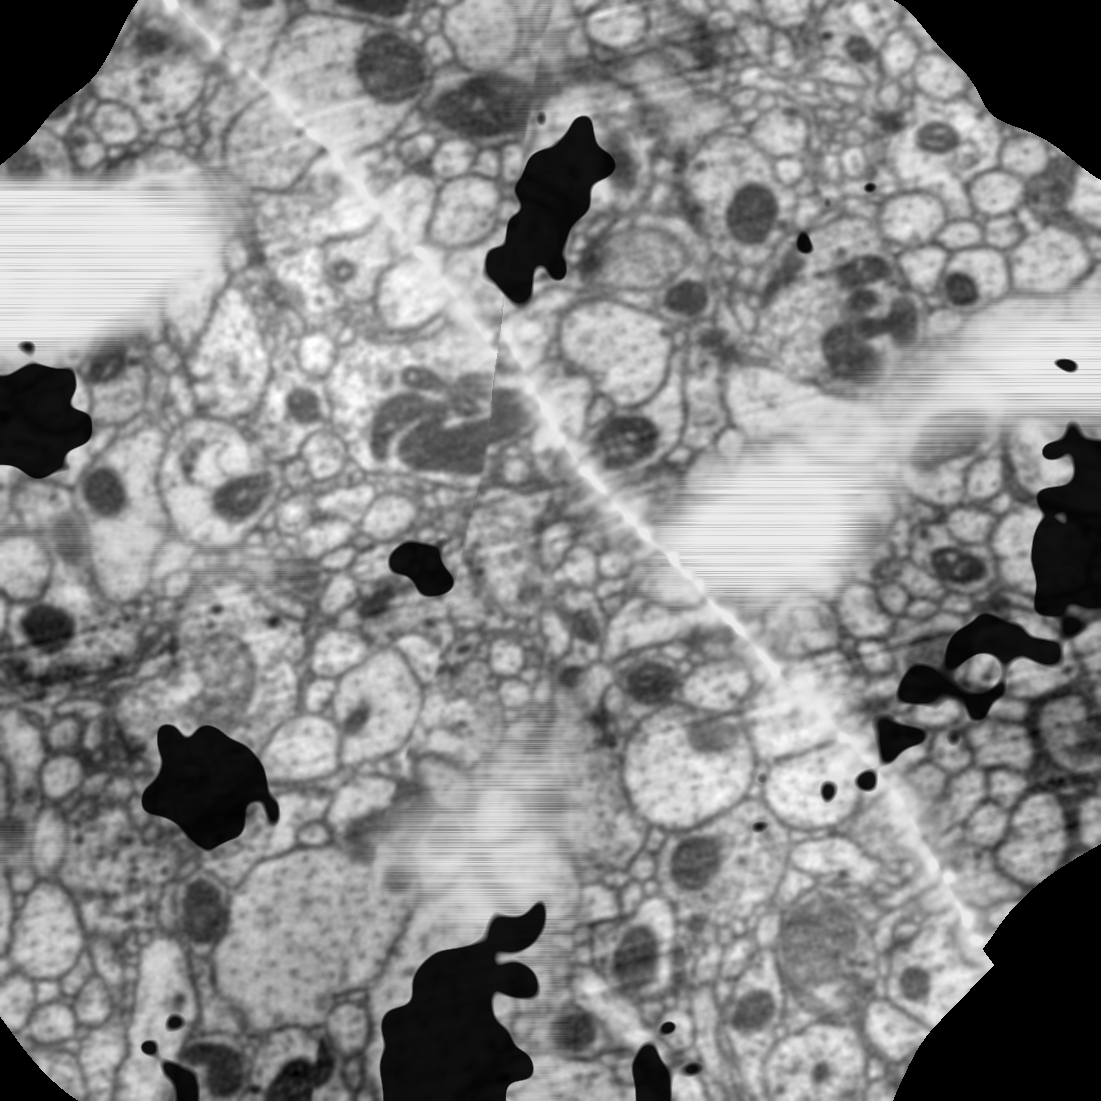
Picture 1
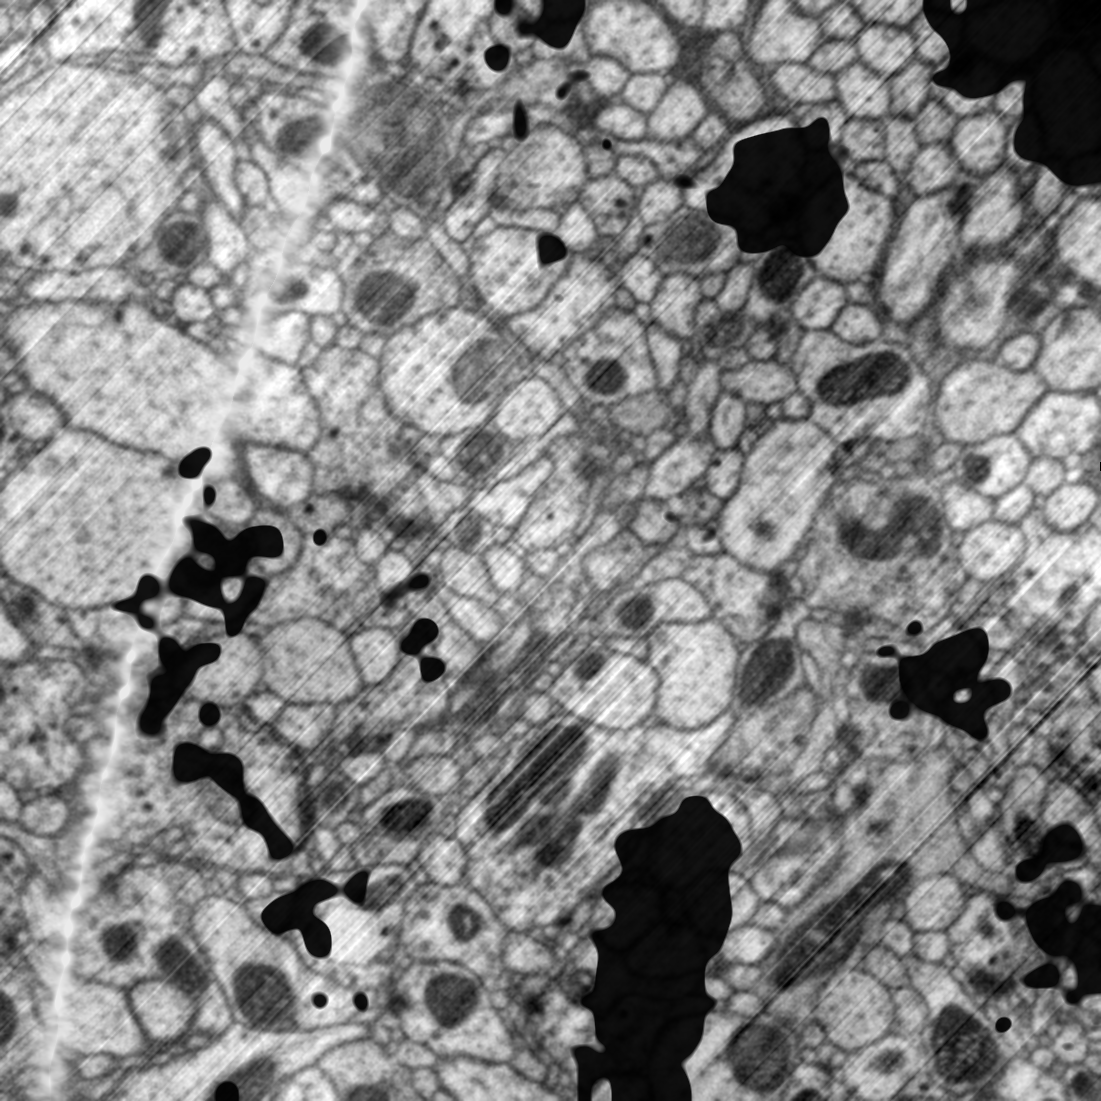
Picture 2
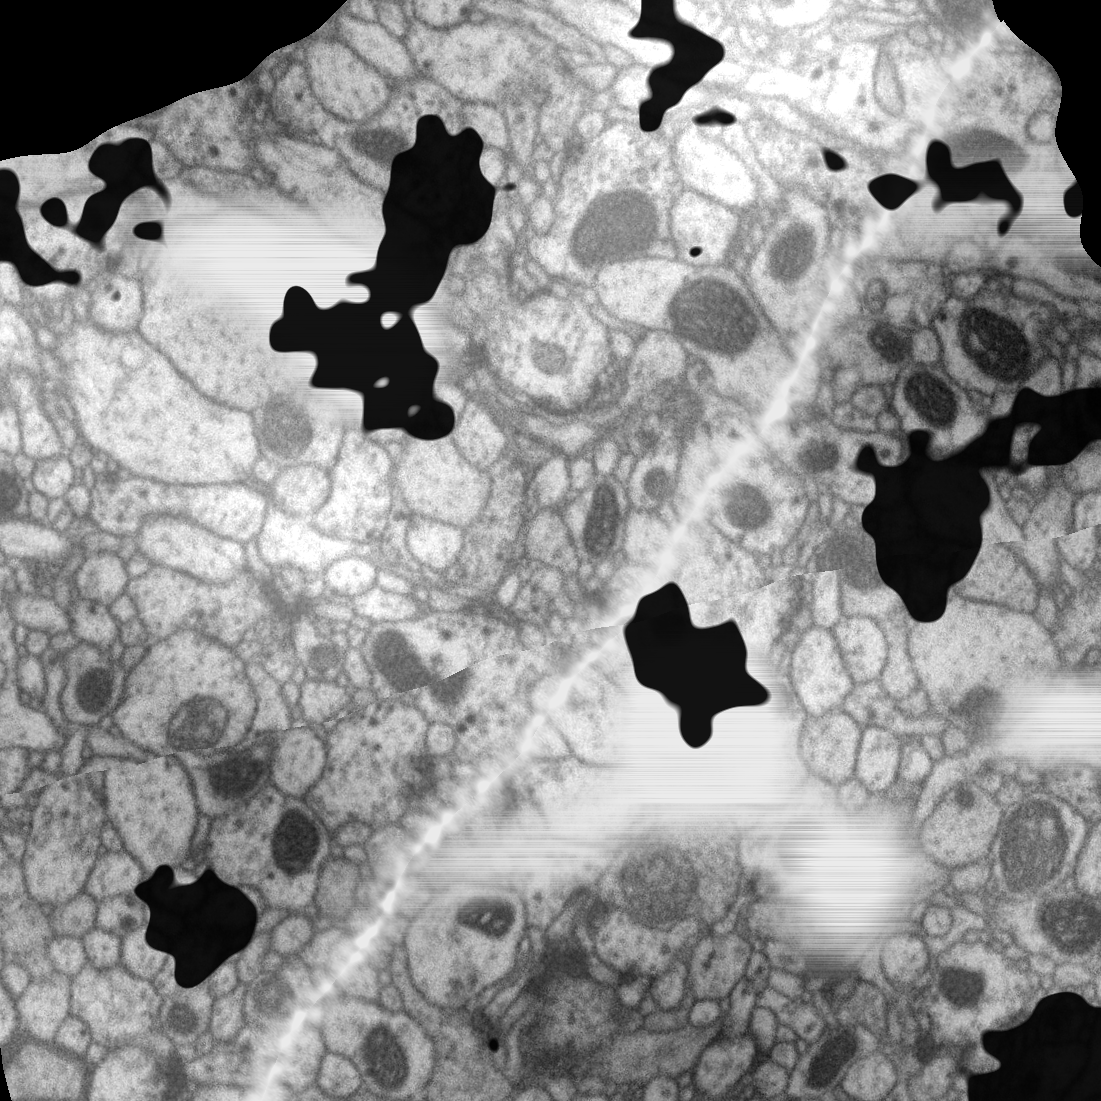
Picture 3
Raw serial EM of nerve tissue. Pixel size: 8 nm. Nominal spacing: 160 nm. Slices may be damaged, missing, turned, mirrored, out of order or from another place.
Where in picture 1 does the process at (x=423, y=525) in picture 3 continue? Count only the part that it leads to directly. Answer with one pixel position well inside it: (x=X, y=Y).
(x=428, y=661)

